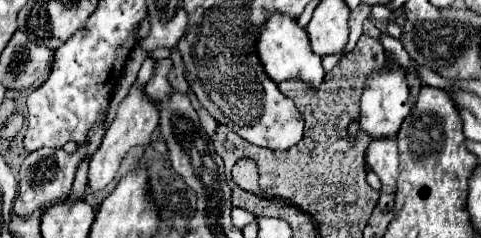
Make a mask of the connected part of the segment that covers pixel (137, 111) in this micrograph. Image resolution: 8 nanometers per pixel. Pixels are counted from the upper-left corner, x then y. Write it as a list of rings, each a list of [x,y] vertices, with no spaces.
[[[133,84],[127,98],[119,104],[117,118],[115,118],[113,126],[107,130],[107,134],[101,142],[101,148],[93,154],[93,158],[89,162],[89,182],[87,182],[89,188],[93,192],[105,190],[115,180],[115,174],[121,166],[121,160],[127,156],[127,152],[135,144],[149,144],[149,136],[157,128],[157,124],[159,124],[159,110],[155,108],[153,102],[147,100],[143,88],[137,88],[137,84]]]

